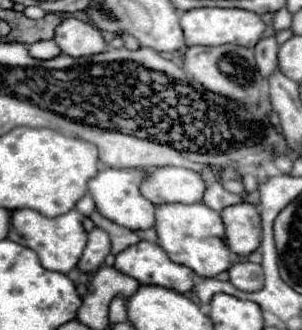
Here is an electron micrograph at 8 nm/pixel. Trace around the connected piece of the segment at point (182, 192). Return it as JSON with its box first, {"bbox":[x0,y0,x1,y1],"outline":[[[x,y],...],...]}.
{"bbox":[141,168,205,204],"outline":[[[155,168],[141,184],[141,194],[153,204],[197,204],[203,202],[205,180],[189,168]]]}

